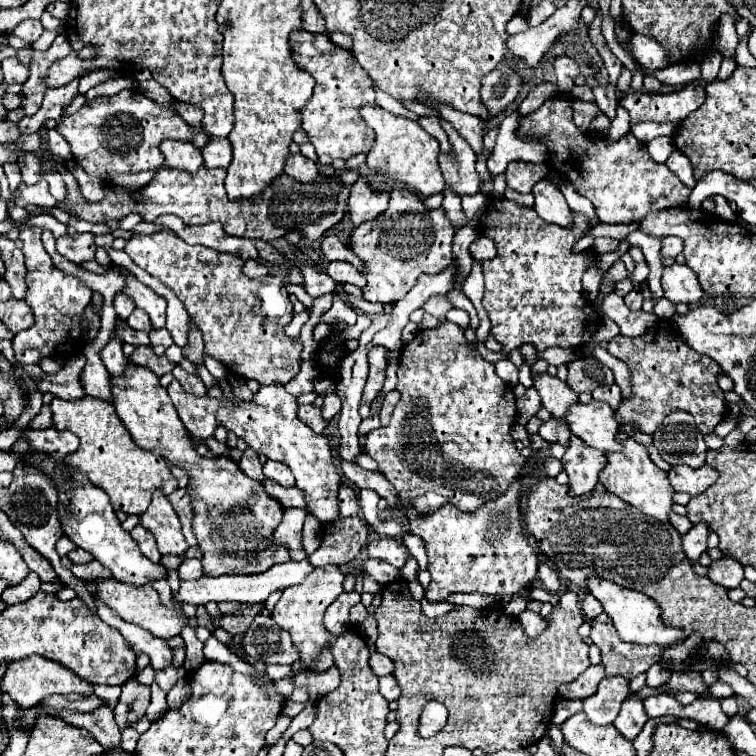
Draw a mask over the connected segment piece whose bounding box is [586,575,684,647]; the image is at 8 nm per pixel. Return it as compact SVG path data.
M594 575L588 577L586 589L602 603L604 611L610 615L612 625L618 631L622 641L640 643L640 645L656 643L656 645L666 645L666 647L672 647L672 645L678 645L684 641L684 635L680 629L670 629L670 627L662 625L658 605L654 605L654 601L650 601L650 597L642 595L640 591L630 591L626 587L616 585L614 581L606 581L606 579L600 579Z

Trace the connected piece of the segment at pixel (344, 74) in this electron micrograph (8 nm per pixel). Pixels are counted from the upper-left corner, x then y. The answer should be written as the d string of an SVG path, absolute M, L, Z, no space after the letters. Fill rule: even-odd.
M300 29L298 33L290 35L290 45L294 49L294 61L298 67L316 79L314 95L300 113L302 129L314 145L318 161L330 165L334 159L350 159L356 153L370 151L370 145L374 143L374 131L362 121L358 113L362 105L376 101L370 75L358 65L350 51L334 45L326 35L314 35Z

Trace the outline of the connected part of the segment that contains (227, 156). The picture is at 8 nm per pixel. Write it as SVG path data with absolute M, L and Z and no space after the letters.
M210 137L202 155L206 167L228 167L232 161L232 145L224 137Z

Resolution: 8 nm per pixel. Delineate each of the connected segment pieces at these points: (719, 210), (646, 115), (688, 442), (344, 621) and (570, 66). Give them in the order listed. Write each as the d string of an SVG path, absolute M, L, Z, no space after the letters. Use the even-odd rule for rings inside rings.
M714 197L714 201L716 201L716 215L720 217L720 219L724 219L724 221L736 221L736 213L730 209L730 205L728 205L728 201L724 199L724 197Z
M686 85L684 89L672 93L628 91L618 99L618 105L630 113L630 125L642 121L680 123L704 101L706 101L704 85Z
M672 411L662 421L660 429L660 455L670 465L702 467L708 447L704 435L698 431L694 419L686 411Z
M342 593L342 597L338 597L324 615L324 627L334 635L342 635L350 629L350 619L348 619L348 611L352 605L360 603L360 595L358 593Z
M556 57L554 59L554 73L558 77L558 89L560 93L570 93L574 87L574 77L580 75L580 69L576 61L570 57Z

